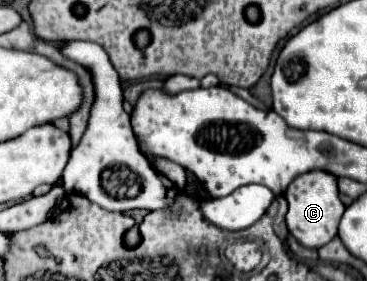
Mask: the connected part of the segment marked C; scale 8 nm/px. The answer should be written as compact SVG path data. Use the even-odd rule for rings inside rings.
M319 169L297 175L289 183L289 187L285 191L285 199L289 201L287 227L297 237L297 241L301 241L301 245L319 249L337 235L337 225L339 225L339 219L345 211L345 205L339 199L337 177L335 175L319 171Z

